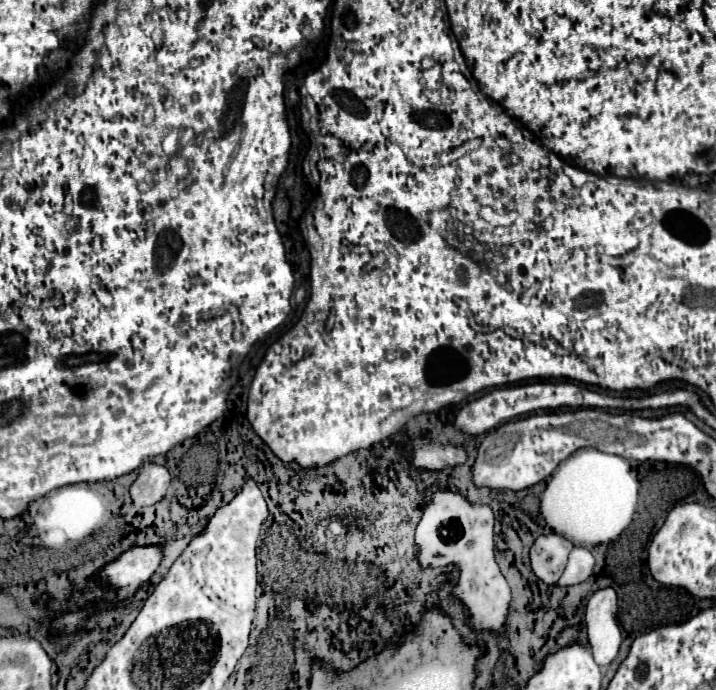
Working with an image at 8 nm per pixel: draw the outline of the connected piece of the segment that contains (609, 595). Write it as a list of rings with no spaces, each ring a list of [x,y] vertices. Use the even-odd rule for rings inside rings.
[[[602,588],[592,594],[586,608],[588,642],[598,666],[608,666],[622,644],[622,630],[618,622],[618,598],[614,588]]]

